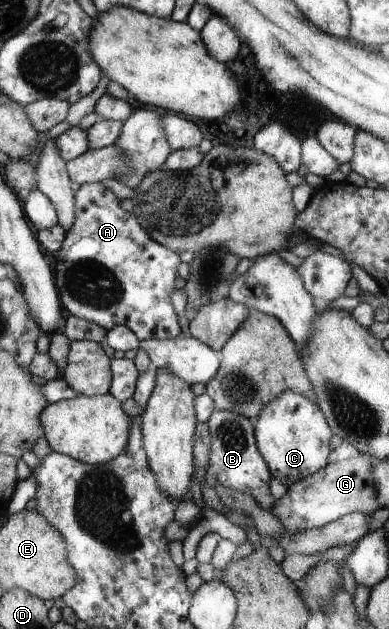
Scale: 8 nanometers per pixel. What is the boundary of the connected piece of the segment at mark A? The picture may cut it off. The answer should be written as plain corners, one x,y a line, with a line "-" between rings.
101,182
84,183
80,185
77,192
74,193
73,199
75,199
75,223
73,227
66,231
65,239
61,247
56,252
54,258
55,262
55,277
57,278
57,286
59,293
62,294
63,309
67,309
67,313
72,316
91,321
103,327
105,331
113,329
117,325
128,326
135,332
137,339
143,341
145,339
159,339
168,340
177,337
178,333
181,333
181,327
179,327
179,319
177,319
177,311
171,303
171,293
175,291
175,285
177,285
177,279
181,279
179,276
179,265
181,265
181,259
179,255
175,253
175,250
161,245
158,241
155,241
146,228
133,214
130,214
120,206
120,200
111,190

